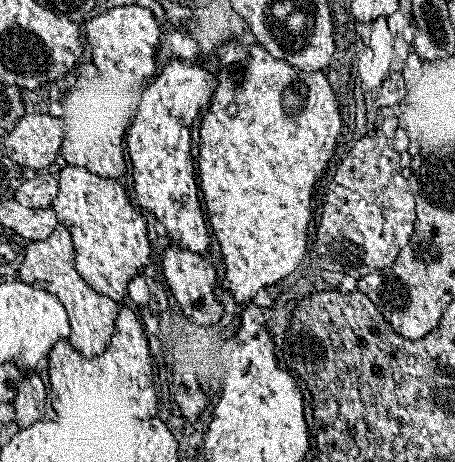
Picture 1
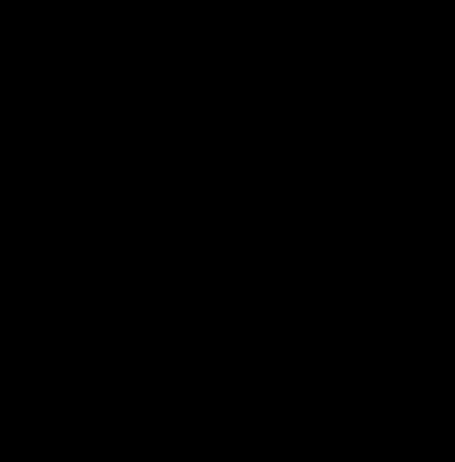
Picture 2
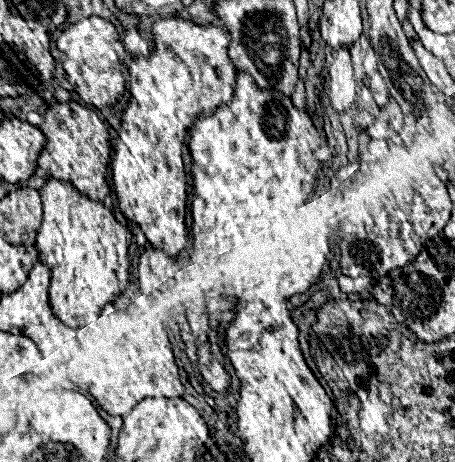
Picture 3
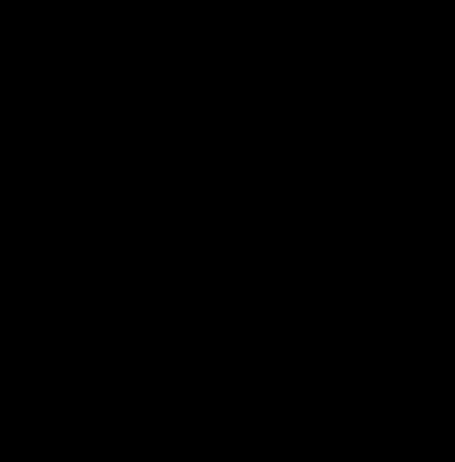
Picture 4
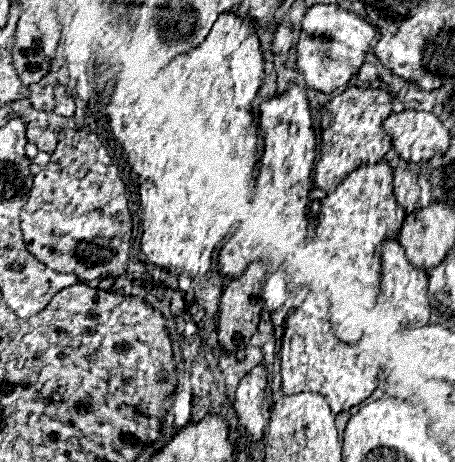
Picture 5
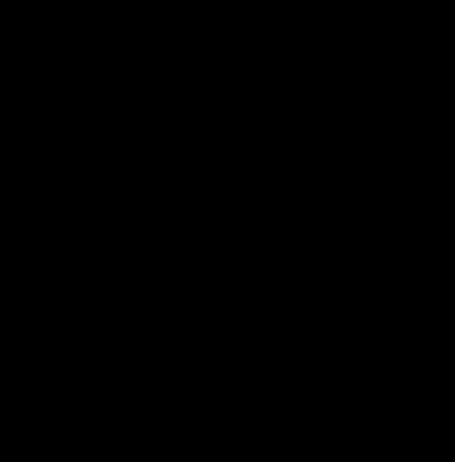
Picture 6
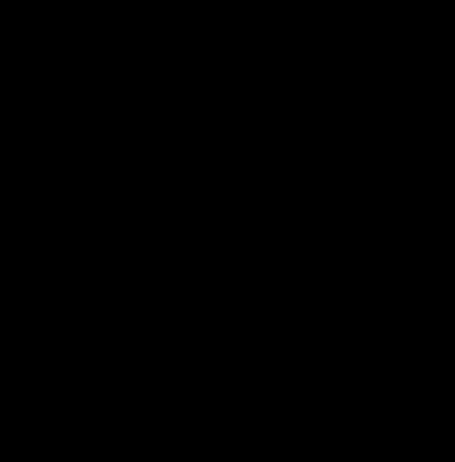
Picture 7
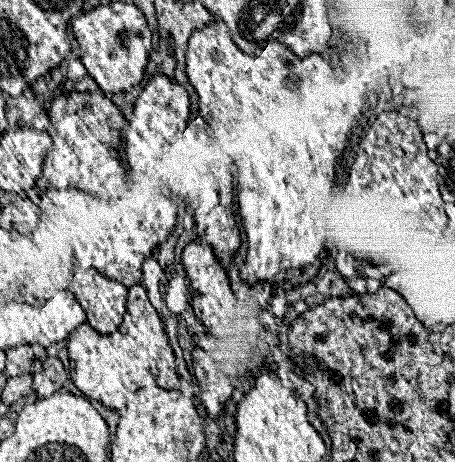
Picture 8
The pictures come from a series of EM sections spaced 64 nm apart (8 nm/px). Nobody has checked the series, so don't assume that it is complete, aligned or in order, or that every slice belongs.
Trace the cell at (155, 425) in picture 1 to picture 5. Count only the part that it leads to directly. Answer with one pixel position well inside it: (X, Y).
(302, 443)

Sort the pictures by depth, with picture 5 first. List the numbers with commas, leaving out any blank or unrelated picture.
5, 8, 1, 3

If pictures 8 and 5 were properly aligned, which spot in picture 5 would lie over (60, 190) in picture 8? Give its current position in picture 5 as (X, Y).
(374, 169)

